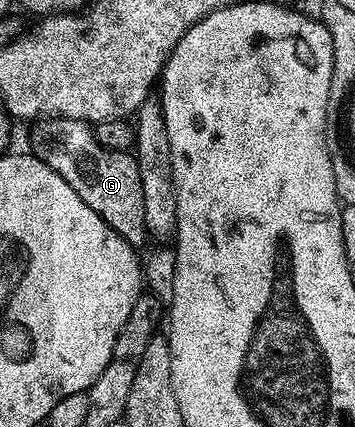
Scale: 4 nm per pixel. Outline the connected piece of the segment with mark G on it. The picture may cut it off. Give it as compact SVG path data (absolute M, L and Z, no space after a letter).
M46 118L38 121L33 130L32 153L46 164L115 232L141 248L147 242L147 231L143 220L143 188L139 184L139 168L136 157L129 152L105 150L93 135L90 123L74 118Z

